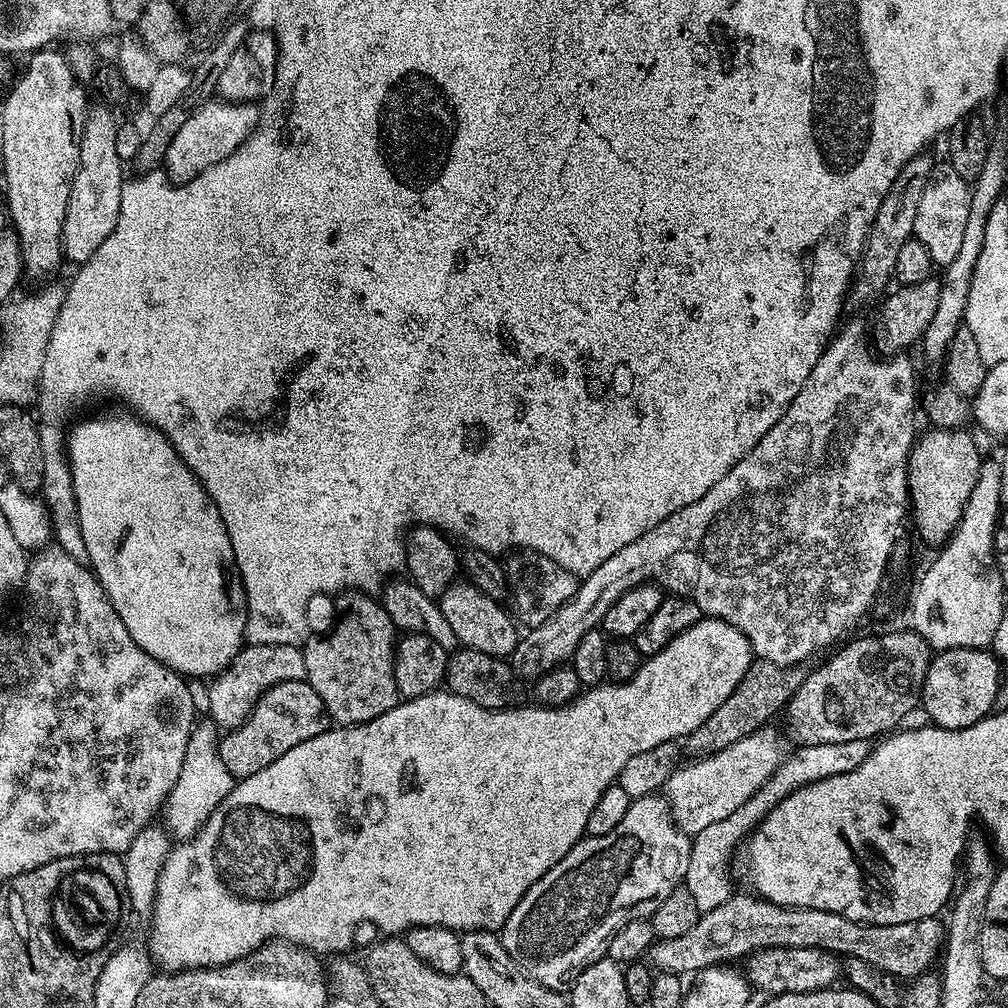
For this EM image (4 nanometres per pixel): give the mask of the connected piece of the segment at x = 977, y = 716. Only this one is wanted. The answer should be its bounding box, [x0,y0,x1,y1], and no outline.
[921,648,1001,729]

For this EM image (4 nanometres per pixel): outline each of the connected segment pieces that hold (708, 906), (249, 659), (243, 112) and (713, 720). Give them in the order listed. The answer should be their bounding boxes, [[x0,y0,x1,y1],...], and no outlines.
[[684,740,870,913],[208,644,306,730],[162,98,261,181],[686,659,805,758]]

